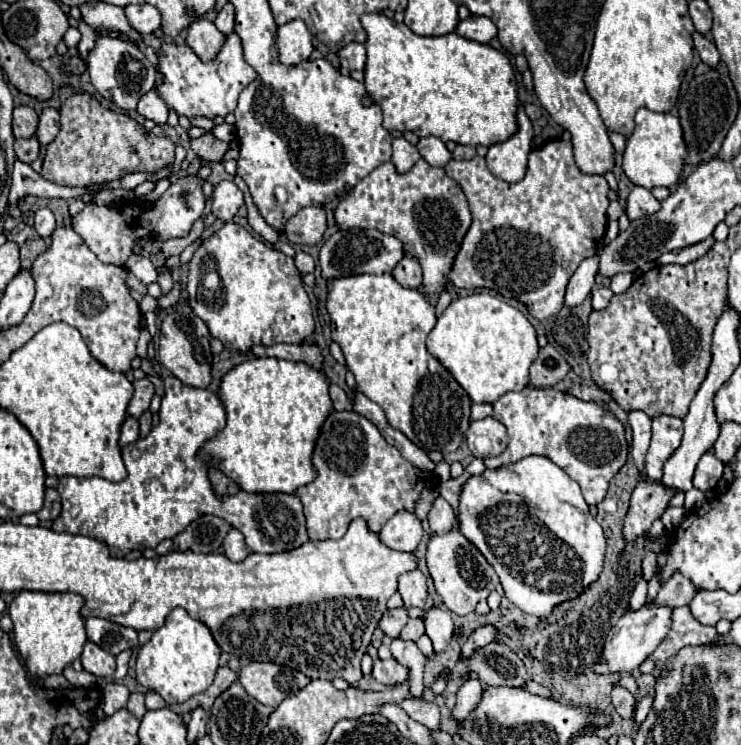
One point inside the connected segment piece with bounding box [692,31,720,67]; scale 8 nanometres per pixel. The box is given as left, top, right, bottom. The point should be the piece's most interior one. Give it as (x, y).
(706, 49)

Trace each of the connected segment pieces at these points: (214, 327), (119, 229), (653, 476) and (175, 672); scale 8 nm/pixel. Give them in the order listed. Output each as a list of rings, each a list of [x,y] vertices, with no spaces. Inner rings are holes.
[[[224,223],[220,231],[204,239],[190,261],[186,289],[194,313],[208,325],[210,335],[222,341],[228,351],[248,353],[254,345],[270,347],[276,343],[302,343],[314,333],[310,299],[302,287],[302,275],[296,269],[294,259],[268,247],[260,237],[248,233],[238,223]]]
[[[184,175],[184,177],[178,177],[166,189],[166,193],[160,199],[156,199],[152,205],[134,203],[134,217],[126,215],[116,205],[100,207],[94,203],[86,203],[86,207],[72,217],[72,229],[84,239],[84,243],[96,253],[96,257],[102,263],[114,263],[122,267],[126,259],[132,255],[134,245],[140,239],[168,241],[168,239],[186,237],[192,225],[202,217],[204,205],[206,205],[206,199],[202,193],[202,179],[198,175]]]
[[[658,415],[652,419],[652,443],[644,459],[648,481],[658,481],[662,477],[662,467],[666,459],[682,443],[682,419],[672,415]]]
[[[176,607],[168,613],[166,623],[152,633],[152,639],[138,649],[136,679],[144,687],[162,695],[166,703],[184,703],[192,695],[204,691],[214,681],[218,669],[220,647],[210,629],[188,615],[186,609]]]

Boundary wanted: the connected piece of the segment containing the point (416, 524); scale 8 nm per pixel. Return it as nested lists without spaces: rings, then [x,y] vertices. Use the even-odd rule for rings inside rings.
[[[398,511],[382,529],[380,539],[396,551],[416,551],[422,537],[422,523],[412,511]]]

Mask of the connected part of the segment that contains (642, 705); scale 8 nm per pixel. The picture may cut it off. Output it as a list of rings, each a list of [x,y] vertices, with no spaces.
[[[644,695],[636,707],[636,725],[640,725],[646,719],[650,709],[652,709],[652,695]]]

